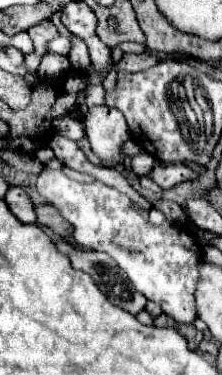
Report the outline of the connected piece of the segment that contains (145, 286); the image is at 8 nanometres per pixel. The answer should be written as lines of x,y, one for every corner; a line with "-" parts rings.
62,170
40,172
36,188
60,210
64,220
74,226
74,240
80,248
110,254
128,274
134,288
148,300
160,304
160,308
176,322
192,324
196,320
194,288
198,284
198,260
202,258
202,248
198,248
196,240
180,226
168,222
150,226
146,216
142,216
118,190
98,180
90,184
70,180

